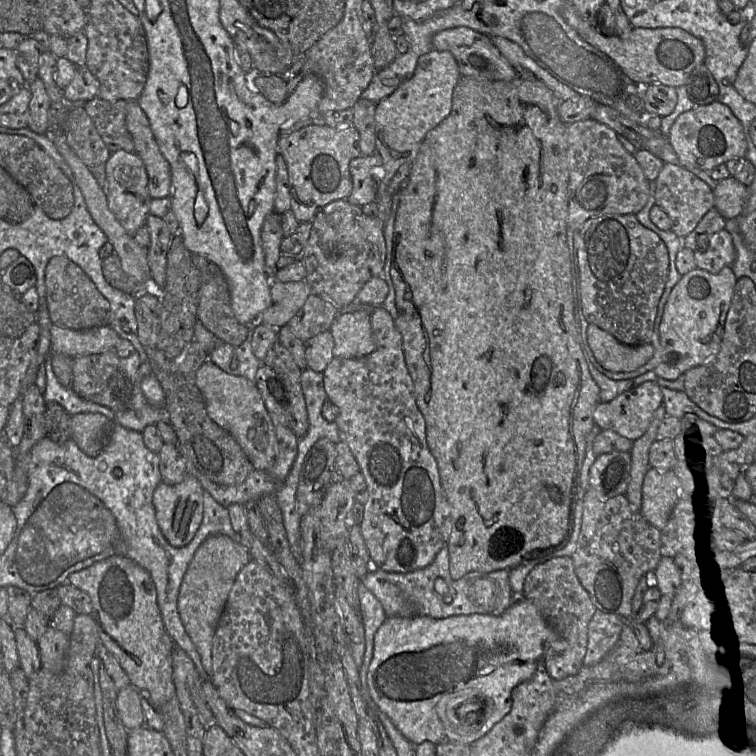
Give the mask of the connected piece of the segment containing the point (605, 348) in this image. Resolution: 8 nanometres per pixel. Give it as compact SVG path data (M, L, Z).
M594 324L587 327L587 343L597 360L613 373L629 373L646 365L654 354L651 344L627 346Z

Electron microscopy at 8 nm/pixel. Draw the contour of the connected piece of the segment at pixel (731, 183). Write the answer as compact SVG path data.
M735 178L717 181L713 194L714 208L725 220L735 219L745 211L748 187Z

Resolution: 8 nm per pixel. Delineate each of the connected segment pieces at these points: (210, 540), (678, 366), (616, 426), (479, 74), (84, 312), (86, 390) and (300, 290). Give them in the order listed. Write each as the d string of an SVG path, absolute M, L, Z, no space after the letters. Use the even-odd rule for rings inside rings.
M220 534L209 536L195 552L182 580L178 595L178 612L210 677L212 644L218 621L238 573L250 560L249 550L230 537Z
M729 266L717 274L696 268L682 275L668 297L659 326L662 360L654 370L658 378L675 380L718 354L736 281Z
M655 381L646 382L609 403L599 403L593 413L593 419L601 430L613 431L631 441L636 441L647 431L662 402L661 387Z
M460 26L442 30L432 38L433 48L450 52L457 61L461 76L480 80L512 81L518 74L509 61L501 54L491 38L471 28Z
M66 256L51 258L45 270L47 308L54 325L71 330L109 326L111 308L89 276Z
M108 350L100 354L92 354L74 358L71 389L82 399L91 398L101 393L108 385L112 376L119 370L120 358L116 350Z
M273 281L270 293L271 305L257 317L256 323L279 329L288 325L312 292L304 281L285 283Z

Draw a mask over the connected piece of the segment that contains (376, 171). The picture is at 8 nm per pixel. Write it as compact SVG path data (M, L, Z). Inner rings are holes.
M378 153L360 156L350 161L349 171L352 178L352 191L347 197L349 204L362 207L375 202L380 181L382 180L383 161Z

